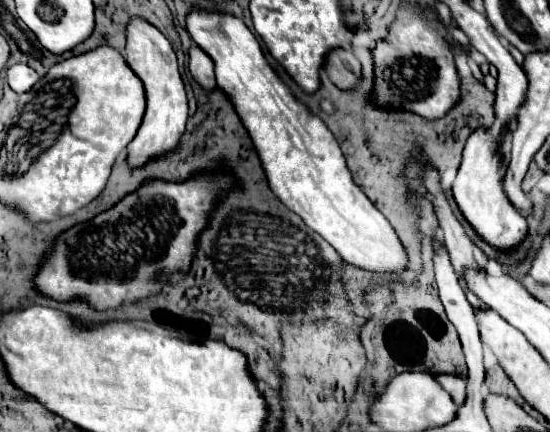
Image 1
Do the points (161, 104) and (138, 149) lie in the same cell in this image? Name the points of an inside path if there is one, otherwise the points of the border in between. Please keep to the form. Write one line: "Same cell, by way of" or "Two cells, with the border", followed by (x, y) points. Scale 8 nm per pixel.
Same cell, by way of (153, 129), (138, 146)

